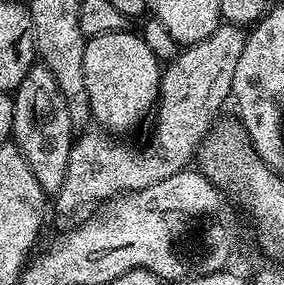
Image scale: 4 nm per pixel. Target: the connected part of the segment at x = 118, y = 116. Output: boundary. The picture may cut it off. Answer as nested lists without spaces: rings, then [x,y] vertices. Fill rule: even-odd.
[[[134,30],[117,33],[101,33],[101,37],[87,39],[85,45],[85,89],[89,93],[91,118],[111,131],[131,131],[147,114],[152,114],[159,97],[161,82],[161,60],[145,45],[142,34]]]

